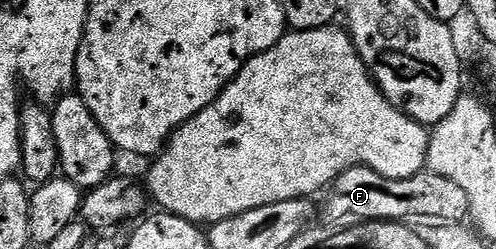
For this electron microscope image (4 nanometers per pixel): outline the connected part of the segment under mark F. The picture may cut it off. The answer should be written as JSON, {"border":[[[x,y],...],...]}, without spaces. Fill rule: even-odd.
{"border":[[[357,165],[342,173],[328,193],[329,206],[320,210],[319,217],[339,231],[365,221],[408,223],[411,219],[447,219],[447,223],[462,223],[469,216],[466,192],[442,175],[428,171],[416,173],[411,179],[387,179],[373,169]]]}

